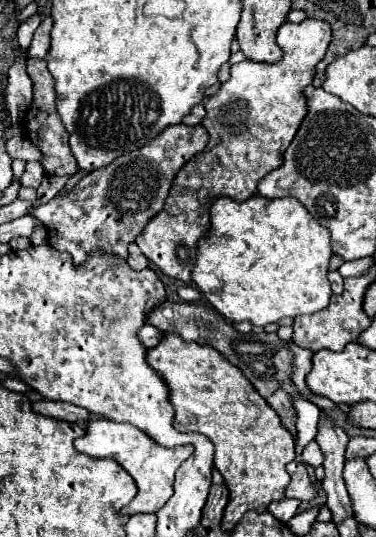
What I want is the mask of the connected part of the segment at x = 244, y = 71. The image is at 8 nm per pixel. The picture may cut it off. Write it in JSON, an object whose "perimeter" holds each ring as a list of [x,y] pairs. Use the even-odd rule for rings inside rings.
{"perimeter":[[[286,21],[278,29],[278,45],[284,51],[284,57],[278,63],[254,63],[244,59],[242,63],[232,65],[230,79],[220,85],[216,95],[206,99],[206,117],[202,125],[208,129],[210,141],[204,151],[194,155],[178,171],[164,209],[136,239],[144,257],[148,257],[158,271],[184,283],[192,283],[190,275],[198,241],[210,231],[210,205],[218,197],[246,201],[256,193],[258,181],[282,165],[284,151],[308,111],[304,89],[312,85],[316,65],[322,61],[330,37],[332,31],[326,21]],[[200,189],[206,189],[206,199],[198,199]]]}

